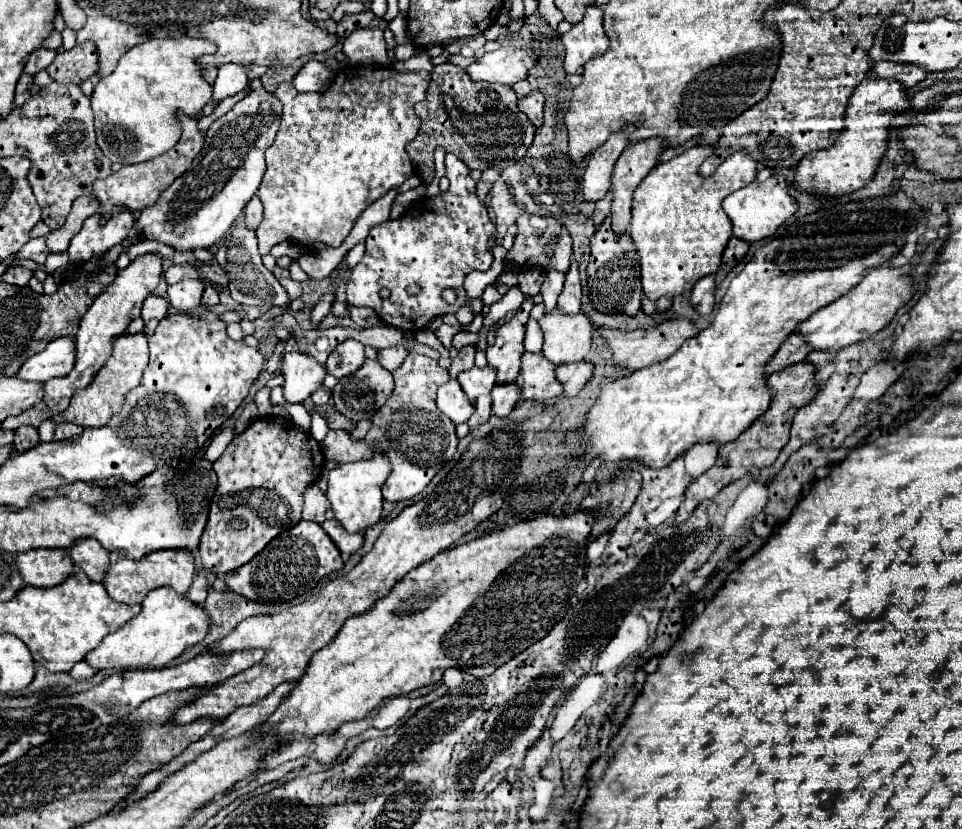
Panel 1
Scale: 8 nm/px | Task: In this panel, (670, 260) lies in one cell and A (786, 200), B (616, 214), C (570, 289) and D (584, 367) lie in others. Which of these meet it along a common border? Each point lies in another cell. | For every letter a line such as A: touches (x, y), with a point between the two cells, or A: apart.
A: touches (724, 209)
B: touches (631, 199)
C: apart
D: apart

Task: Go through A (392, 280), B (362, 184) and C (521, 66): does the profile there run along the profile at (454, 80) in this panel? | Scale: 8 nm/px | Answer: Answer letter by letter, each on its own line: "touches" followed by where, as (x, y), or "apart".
A: touches (459, 159)
B: touches (419, 125)
C: touches (485, 81)

